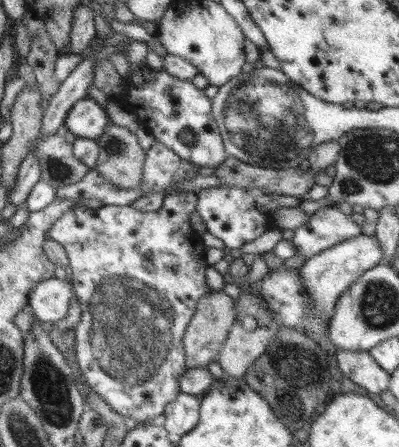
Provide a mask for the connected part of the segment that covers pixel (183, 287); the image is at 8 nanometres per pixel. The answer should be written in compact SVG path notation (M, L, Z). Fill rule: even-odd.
M155 141L150 150L145 152L145 162L143 169L142 185L139 189L142 194L164 193L164 203L156 211L141 212L131 205L119 206L118 204L105 204L100 209L92 209L86 206L76 206L64 212L64 215L57 219L49 231L46 233L50 239L57 241L66 250L69 259L69 266L72 269L72 279L70 280L73 289L73 295L77 297L81 309L81 318L75 331L75 358L77 359L79 369L86 378L89 387L94 390L110 407L123 417L128 417L135 423L143 421L161 420L165 407L171 401L174 401L181 392L179 386L179 377L187 370L185 367L185 351L183 346L183 336L188 328L190 320L196 311L196 304L202 296L207 296L214 292L206 284L204 271L207 268L205 259L205 245L202 242L201 234L195 232L190 224L190 215L196 211L196 193L194 191L182 191L176 193L172 190L174 184L183 182L186 179L192 179L198 173L198 167L193 163L182 159L176 155L169 147L163 143Z

